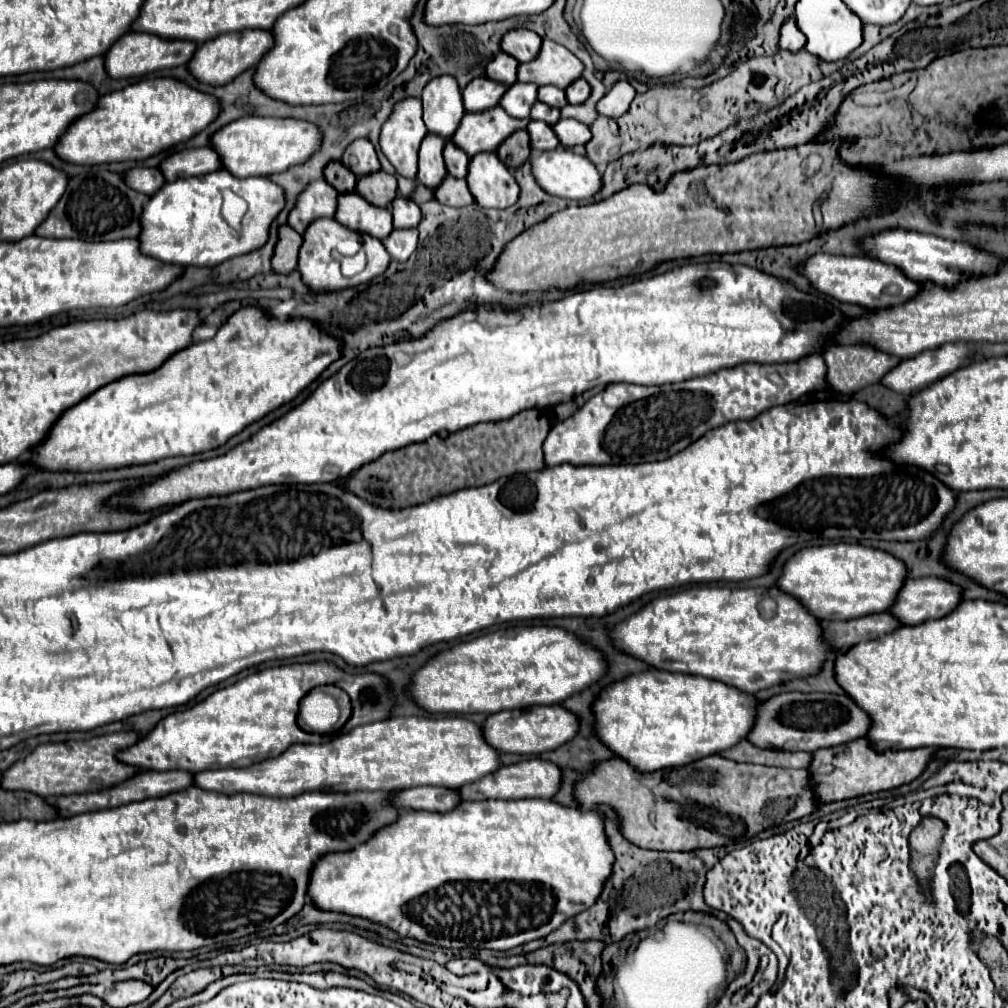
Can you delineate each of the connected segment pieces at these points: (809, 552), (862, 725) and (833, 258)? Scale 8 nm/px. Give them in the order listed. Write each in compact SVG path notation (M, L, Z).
M835 543L807 547L795 553L783 567L779 589L795 595L801 603L825 621L845 621L877 611L889 611L907 579L905 563L881 549L859 543Z
M781 693L761 703L757 721L747 739L757 747L785 749L785 751L817 751L823 747L835 747L837 743L849 743L865 737L871 727L871 719L857 703L841 693Z
M817 253L801 265L801 271L819 291L835 297L837 301L855 303L869 309L885 309L885 307L901 305L913 299L915 295L919 295L919 291L923 289L919 281L905 277L905 273L899 267L869 257L837 257L837 255Z

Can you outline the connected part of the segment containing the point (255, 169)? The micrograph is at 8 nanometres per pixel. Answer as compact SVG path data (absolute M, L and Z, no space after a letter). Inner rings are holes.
M241 117L213 135L213 149L219 153L225 169L237 177L267 177L305 163L321 147L321 129L303 119L277 117Z

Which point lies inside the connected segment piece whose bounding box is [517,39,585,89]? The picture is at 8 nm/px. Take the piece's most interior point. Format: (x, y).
(555, 65)

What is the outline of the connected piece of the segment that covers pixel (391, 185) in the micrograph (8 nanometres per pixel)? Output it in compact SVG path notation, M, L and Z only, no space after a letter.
M377 171L375 175L365 175L357 181L357 193L373 203L375 207L389 207L397 197L397 179L385 171Z

